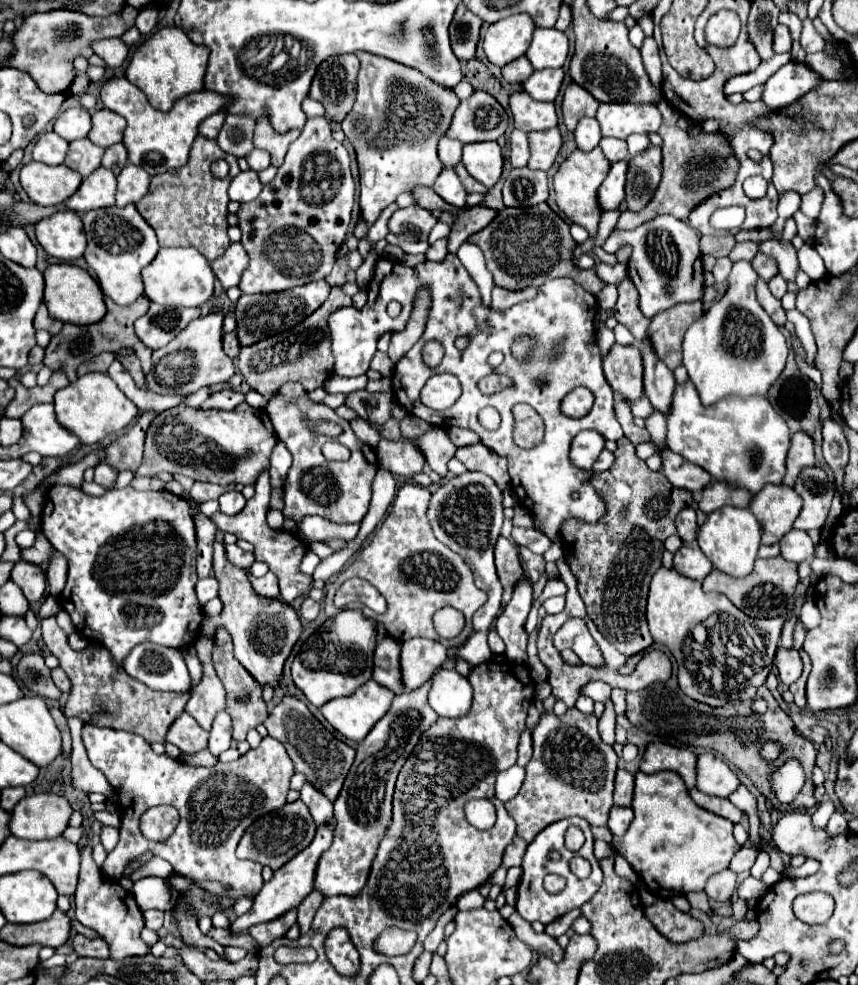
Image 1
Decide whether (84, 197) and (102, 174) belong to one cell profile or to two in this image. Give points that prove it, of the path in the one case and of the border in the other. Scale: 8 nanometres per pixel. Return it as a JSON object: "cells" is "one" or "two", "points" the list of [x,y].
{"cells":"one","points":[[97,184]]}

